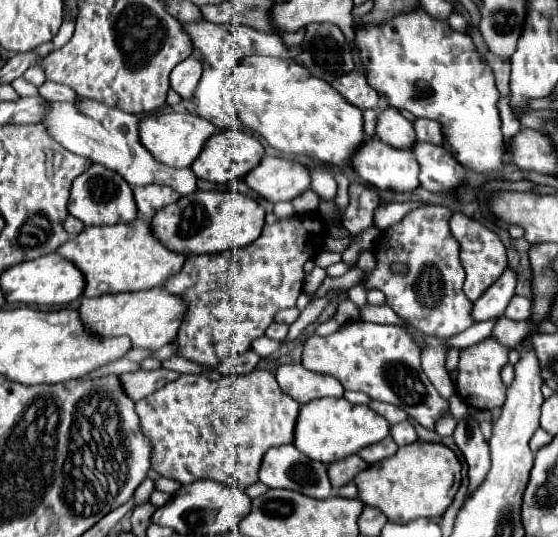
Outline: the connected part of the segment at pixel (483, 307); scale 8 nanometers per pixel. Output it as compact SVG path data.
M507 268L503 276L473 304L471 318L475 322L501 318L513 294L515 294L515 272Z

